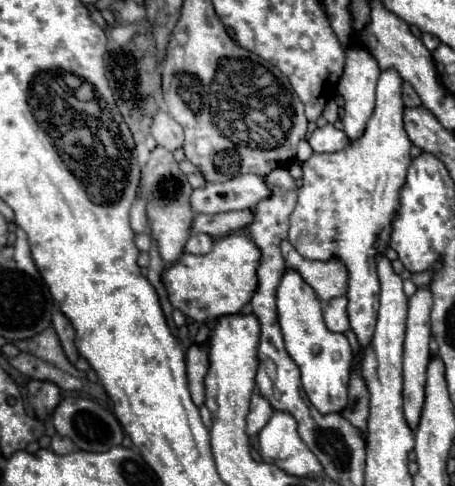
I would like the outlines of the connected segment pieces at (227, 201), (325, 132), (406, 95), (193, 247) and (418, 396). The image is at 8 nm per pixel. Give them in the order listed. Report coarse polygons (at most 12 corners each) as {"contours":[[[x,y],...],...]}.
{"contours":[[[251,173],[195,189],[195,213],[255,207],[271,189]],[[333,125],[313,131],[313,153],[335,153],[347,147],[345,131]],[[403,83],[405,107],[419,107],[421,99],[409,83]],[[195,233],[185,251],[205,255],[213,247],[211,235]],[[431,291],[409,299],[403,399],[417,429],[429,365]]]}

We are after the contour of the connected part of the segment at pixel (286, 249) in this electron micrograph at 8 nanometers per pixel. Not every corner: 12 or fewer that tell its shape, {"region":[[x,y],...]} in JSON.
{"region":[[283,239],[281,253],[321,301],[347,293],[341,259],[309,261]]}

